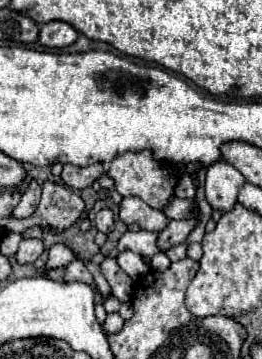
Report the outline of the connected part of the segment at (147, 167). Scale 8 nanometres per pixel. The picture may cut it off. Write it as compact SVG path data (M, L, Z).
M149 149L137 151L137 153L123 153L123 155L119 155L117 159L111 161L107 175L115 181L115 189L121 195L125 195L125 197L129 197L129 195L141 197L153 209L167 207L167 203L175 195L175 183L177 183L177 179L175 179L173 165L169 165L165 161L153 159L153 153Z

